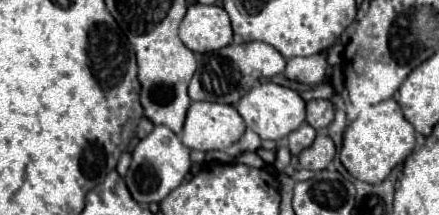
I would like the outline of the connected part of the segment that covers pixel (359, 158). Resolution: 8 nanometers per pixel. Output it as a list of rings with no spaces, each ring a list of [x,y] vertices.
[[[386,99],[370,109],[362,111],[344,131],[344,145],[340,151],[340,161],[348,169],[348,173],[366,183],[384,181],[390,171],[402,163],[416,145],[416,131],[404,119],[400,105],[396,99]]]

